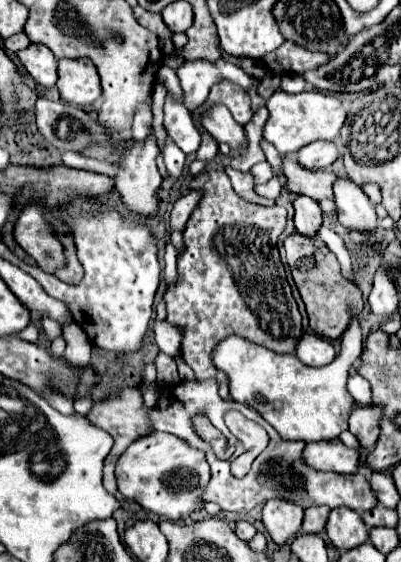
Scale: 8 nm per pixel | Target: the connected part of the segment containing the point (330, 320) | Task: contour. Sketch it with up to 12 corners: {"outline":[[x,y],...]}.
{"outline":[[319,237],[285,251],[313,333],[339,339],[363,311]]}

